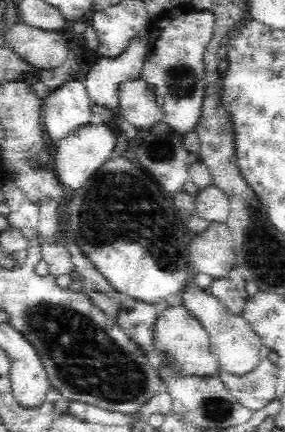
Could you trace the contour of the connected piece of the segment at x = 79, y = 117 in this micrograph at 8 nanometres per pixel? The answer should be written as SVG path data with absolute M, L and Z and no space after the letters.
M70 82L42 100L42 126L46 140L56 146L80 128L90 126L94 102L82 82Z

